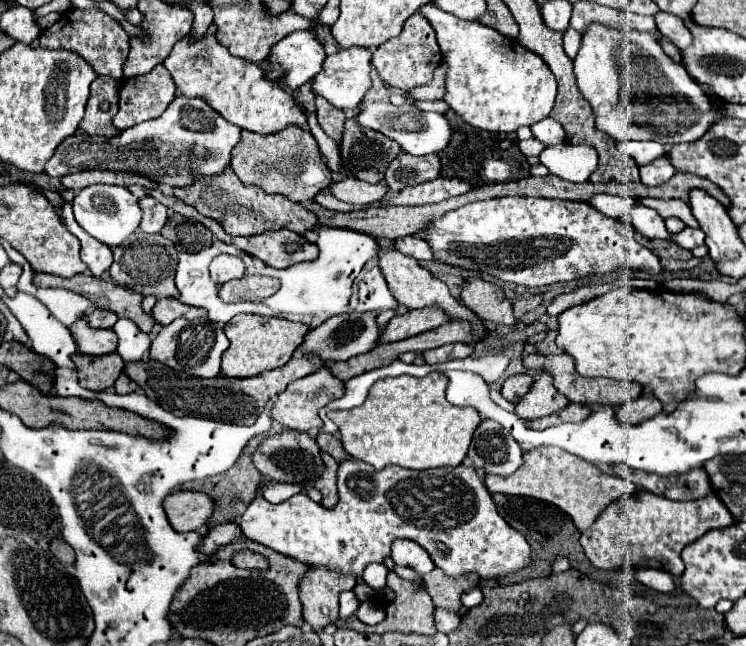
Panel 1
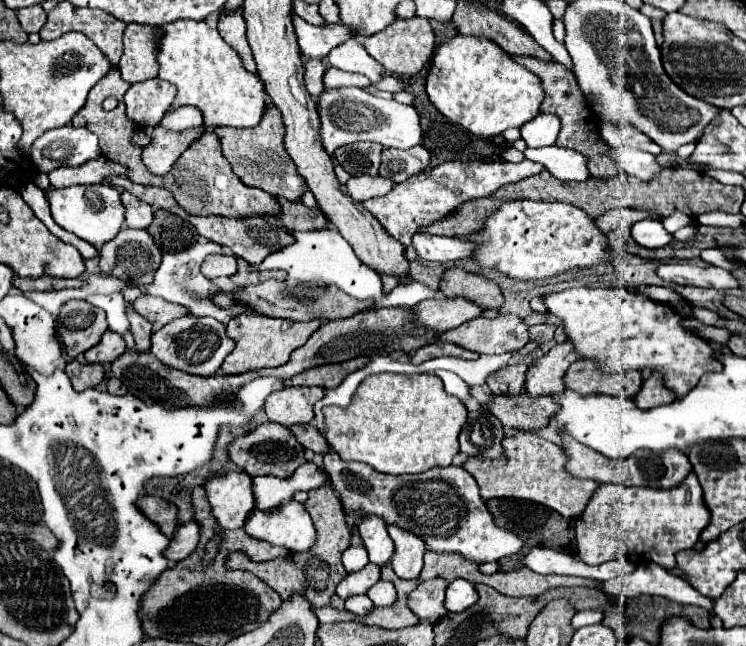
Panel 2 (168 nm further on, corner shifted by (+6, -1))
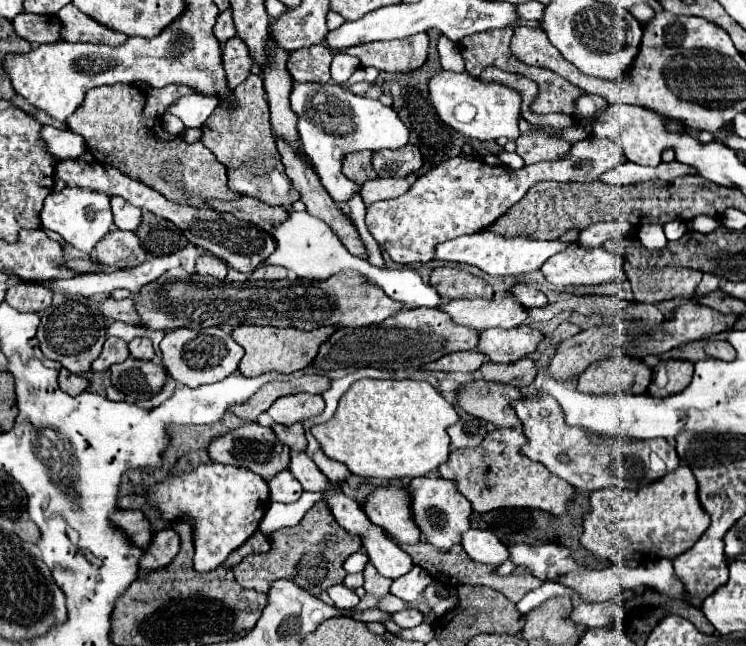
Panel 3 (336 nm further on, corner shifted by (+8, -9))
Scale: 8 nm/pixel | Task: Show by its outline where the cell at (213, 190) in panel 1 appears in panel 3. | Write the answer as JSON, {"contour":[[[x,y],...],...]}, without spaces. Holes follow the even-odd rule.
{"contour":[[[135,84],[91,88],[83,104],[67,118],[67,126],[71,132],[83,136],[87,150],[97,162],[119,168],[169,200],[181,204],[189,202],[189,196],[203,202],[209,198],[235,200],[237,194],[227,188],[227,170],[223,170],[223,164],[201,142],[187,144],[181,136],[169,134],[161,118],[145,118],[145,100],[145,90]]]}

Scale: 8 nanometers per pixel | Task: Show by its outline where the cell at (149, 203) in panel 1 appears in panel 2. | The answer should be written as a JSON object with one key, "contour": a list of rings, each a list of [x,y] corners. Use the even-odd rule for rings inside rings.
{"contour":[[[129,192],[121,194],[121,202],[125,204],[125,224],[129,228],[143,228],[147,230],[153,222],[153,208],[149,204],[145,204],[143,200],[135,198]]]}

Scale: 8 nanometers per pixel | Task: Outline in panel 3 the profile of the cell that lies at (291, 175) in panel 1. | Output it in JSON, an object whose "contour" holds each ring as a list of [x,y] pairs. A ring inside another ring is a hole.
{"contour":[[[249,74],[247,80],[241,82],[231,94],[231,106],[217,106],[201,126],[201,132],[201,142],[227,168],[227,186],[235,194],[251,196],[271,206],[285,206],[299,200],[299,192],[291,186],[275,148],[275,136],[269,122],[269,104],[265,100],[261,76]]]}

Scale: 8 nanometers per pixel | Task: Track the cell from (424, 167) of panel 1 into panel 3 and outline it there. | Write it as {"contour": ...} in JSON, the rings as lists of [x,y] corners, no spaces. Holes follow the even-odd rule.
{"contour":[[[413,144],[373,154],[373,168],[381,178],[405,178],[423,166],[423,156]]]}

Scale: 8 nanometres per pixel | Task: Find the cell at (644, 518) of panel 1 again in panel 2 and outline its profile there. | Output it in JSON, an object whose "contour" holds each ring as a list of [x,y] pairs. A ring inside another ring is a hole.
{"contour":[[[691,472],[689,478],[673,490],[601,484],[589,500],[589,508],[575,522],[575,538],[579,558],[589,566],[599,566],[613,558],[629,558],[635,564],[655,562],[663,568],[673,568],[677,550],[693,548],[709,524],[711,512],[703,502],[699,480]]]}

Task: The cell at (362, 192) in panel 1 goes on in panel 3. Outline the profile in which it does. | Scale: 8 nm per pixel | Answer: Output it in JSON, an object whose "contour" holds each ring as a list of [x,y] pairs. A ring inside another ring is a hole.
{"contour":[[[375,178],[363,184],[361,198],[369,206],[377,200],[391,200],[403,196],[411,188],[407,178]]]}

